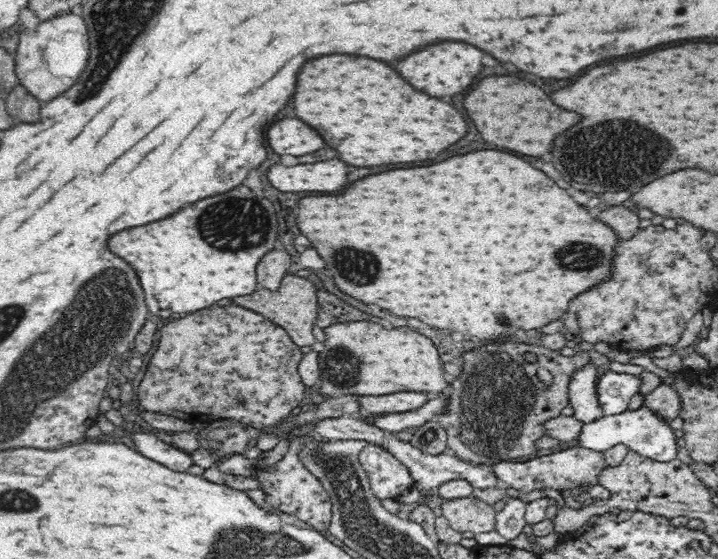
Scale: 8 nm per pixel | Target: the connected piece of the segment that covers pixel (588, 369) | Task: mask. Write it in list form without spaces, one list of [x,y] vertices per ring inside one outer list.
[[[590,362],[577,368],[568,383],[568,402],[574,410],[572,416],[583,424],[594,422],[602,411],[597,399],[596,380],[598,366]]]

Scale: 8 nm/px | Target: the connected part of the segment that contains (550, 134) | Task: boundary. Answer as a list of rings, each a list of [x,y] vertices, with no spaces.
[[[488,76],[478,80],[466,92],[464,108],[486,142],[528,156],[546,154],[552,140],[578,122],[578,114],[554,106],[538,86],[514,76]]]

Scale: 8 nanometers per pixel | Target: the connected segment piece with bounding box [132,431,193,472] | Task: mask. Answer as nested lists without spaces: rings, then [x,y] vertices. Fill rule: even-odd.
[[[136,432],[132,436],[134,448],[146,458],[150,458],[175,471],[184,471],[192,466],[193,460],[189,453],[172,447],[172,444],[161,442],[154,434]]]

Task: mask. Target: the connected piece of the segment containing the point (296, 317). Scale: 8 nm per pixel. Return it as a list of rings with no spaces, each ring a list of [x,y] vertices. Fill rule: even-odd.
[[[284,275],[276,289],[269,291],[262,287],[258,288],[250,296],[240,296],[232,300],[234,304],[248,310],[260,313],[269,318],[274,324],[281,326],[289,334],[296,346],[315,346],[316,340],[312,335],[312,328],[318,316],[318,299],[316,287],[312,282],[300,276]]]

